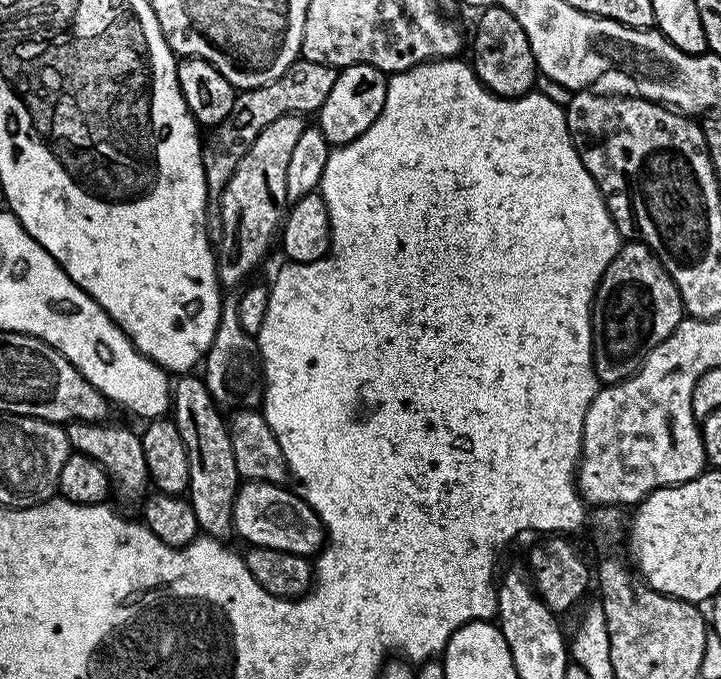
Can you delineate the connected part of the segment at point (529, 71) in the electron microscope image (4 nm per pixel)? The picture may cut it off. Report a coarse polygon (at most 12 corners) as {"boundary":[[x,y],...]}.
{"boundary":[[486,8],[470,63],[507,100],[538,84],[534,50],[510,10]]}

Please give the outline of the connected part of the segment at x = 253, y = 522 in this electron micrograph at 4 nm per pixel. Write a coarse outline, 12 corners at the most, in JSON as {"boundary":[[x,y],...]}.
{"boundary":[[241,483],[232,527],[245,545],[309,558],[324,524],[291,487]]}

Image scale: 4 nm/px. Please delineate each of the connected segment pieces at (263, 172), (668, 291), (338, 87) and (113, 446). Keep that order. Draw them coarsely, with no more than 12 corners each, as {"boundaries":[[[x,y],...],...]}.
{"boundaries":[[[288,112],[254,138],[220,193],[216,277],[243,285],[289,203],[305,126]],[[628,242],[592,300],[601,385],[630,378],[685,319],[678,286]],[[337,71],[318,113],[329,145],[354,142],[382,114],[388,76]],[[69,420],[68,447],[108,476],[124,500],[149,487],[140,432]]]}

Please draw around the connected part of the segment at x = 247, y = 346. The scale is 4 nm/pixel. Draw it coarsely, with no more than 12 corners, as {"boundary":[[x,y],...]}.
{"boundary":[[235,299],[202,361],[224,410],[259,409],[264,377],[257,337],[242,330]]}

